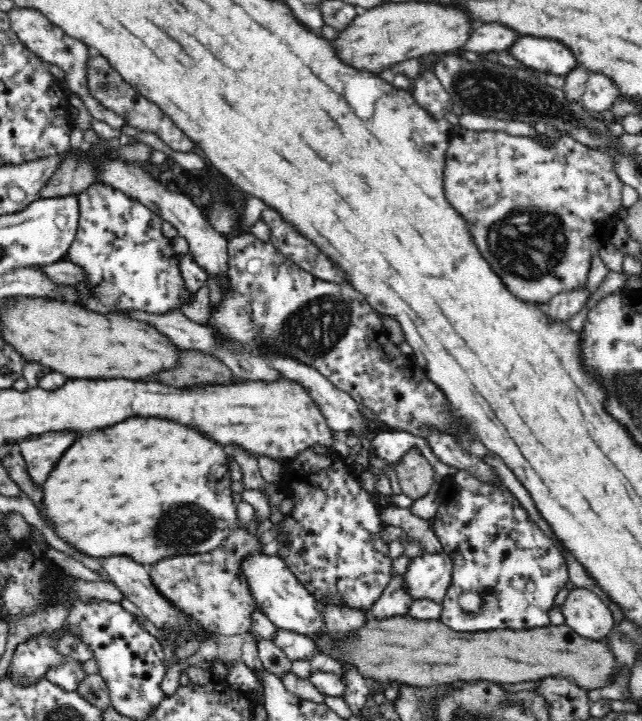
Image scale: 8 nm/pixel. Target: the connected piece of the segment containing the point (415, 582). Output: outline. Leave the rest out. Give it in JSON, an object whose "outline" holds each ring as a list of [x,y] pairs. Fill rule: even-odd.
{"outline":[[[440,550],[413,557],[405,573],[411,593],[416,599],[433,598],[442,602],[453,575],[454,563],[450,554]]]}

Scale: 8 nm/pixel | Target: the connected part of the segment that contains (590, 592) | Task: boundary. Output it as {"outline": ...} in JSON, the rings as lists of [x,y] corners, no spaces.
{"outline":[[[575,587],[561,608],[568,626],[595,641],[604,638],[615,622],[603,595],[593,588]]]}

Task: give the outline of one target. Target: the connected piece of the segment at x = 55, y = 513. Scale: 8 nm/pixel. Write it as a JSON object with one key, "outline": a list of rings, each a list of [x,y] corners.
{"outline":[[[130,418],[124,422],[118,422],[110,428],[98,430],[94,436],[82,436],[58,462],[58,468],[50,474],[50,478],[44,484],[45,508],[48,508],[47,514],[52,516],[52,520],[58,524],[55,532],[62,538],[73,542],[77,548],[83,550],[89,556],[102,559],[110,554],[127,554],[145,566],[158,562],[164,556],[174,556],[174,554],[202,554],[212,552],[217,549],[236,529],[239,528],[238,510],[232,496],[231,484],[232,468],[228,454],[224,452],[223,444],[214,442],[214,438],[206,436],[204,432],[184,426],[174,420],[164,420],[164,418]]]}

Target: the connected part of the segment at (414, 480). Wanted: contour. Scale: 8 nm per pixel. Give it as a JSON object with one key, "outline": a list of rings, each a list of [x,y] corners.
{"outline":[[[415,446],[408,448],[408,452],[394,463],[394,468],[403,493],[410,498],[420,498],[436,484],[434,469]]]}

